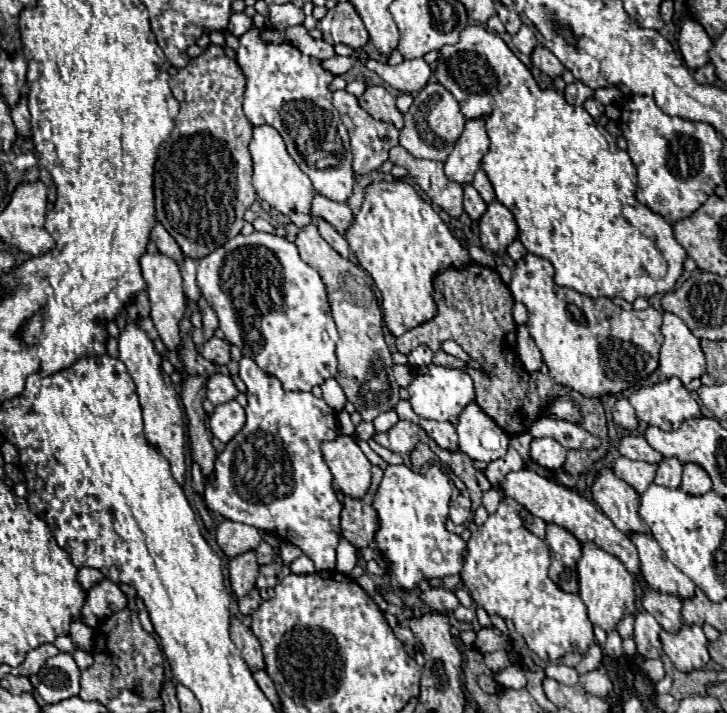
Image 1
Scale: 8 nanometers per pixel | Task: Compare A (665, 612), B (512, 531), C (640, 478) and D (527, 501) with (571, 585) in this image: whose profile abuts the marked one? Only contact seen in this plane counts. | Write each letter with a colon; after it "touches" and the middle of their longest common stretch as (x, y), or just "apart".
A: apart
B: touches (549, 574)
C: apart
D: touches (565, 529)

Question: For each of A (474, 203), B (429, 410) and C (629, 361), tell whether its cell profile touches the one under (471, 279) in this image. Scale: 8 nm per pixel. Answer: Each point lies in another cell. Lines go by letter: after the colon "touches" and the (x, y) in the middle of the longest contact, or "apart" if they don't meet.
A: apart
B: touches (447, 366)
C: touches (571, 387)

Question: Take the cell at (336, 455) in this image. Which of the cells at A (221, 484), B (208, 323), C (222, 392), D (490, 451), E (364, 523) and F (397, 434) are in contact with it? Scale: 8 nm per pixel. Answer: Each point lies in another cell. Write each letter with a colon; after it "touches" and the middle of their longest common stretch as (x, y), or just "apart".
A: touches (326, 463)
B: apart
C: apart
D: apart
E: touches (367, 488)
F: apart

